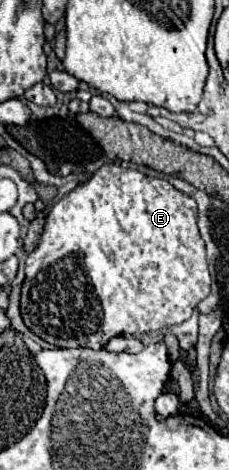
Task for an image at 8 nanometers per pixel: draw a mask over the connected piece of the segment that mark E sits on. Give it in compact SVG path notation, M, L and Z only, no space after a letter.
M103 165L87 183L63 195L47 215L45 231L25 263L21 317L25 325L53 347L103 349L109 339L125 333L149 333L183 323L210 293L211 275L205 243L197 229L197 203L171 183L125 169Z

